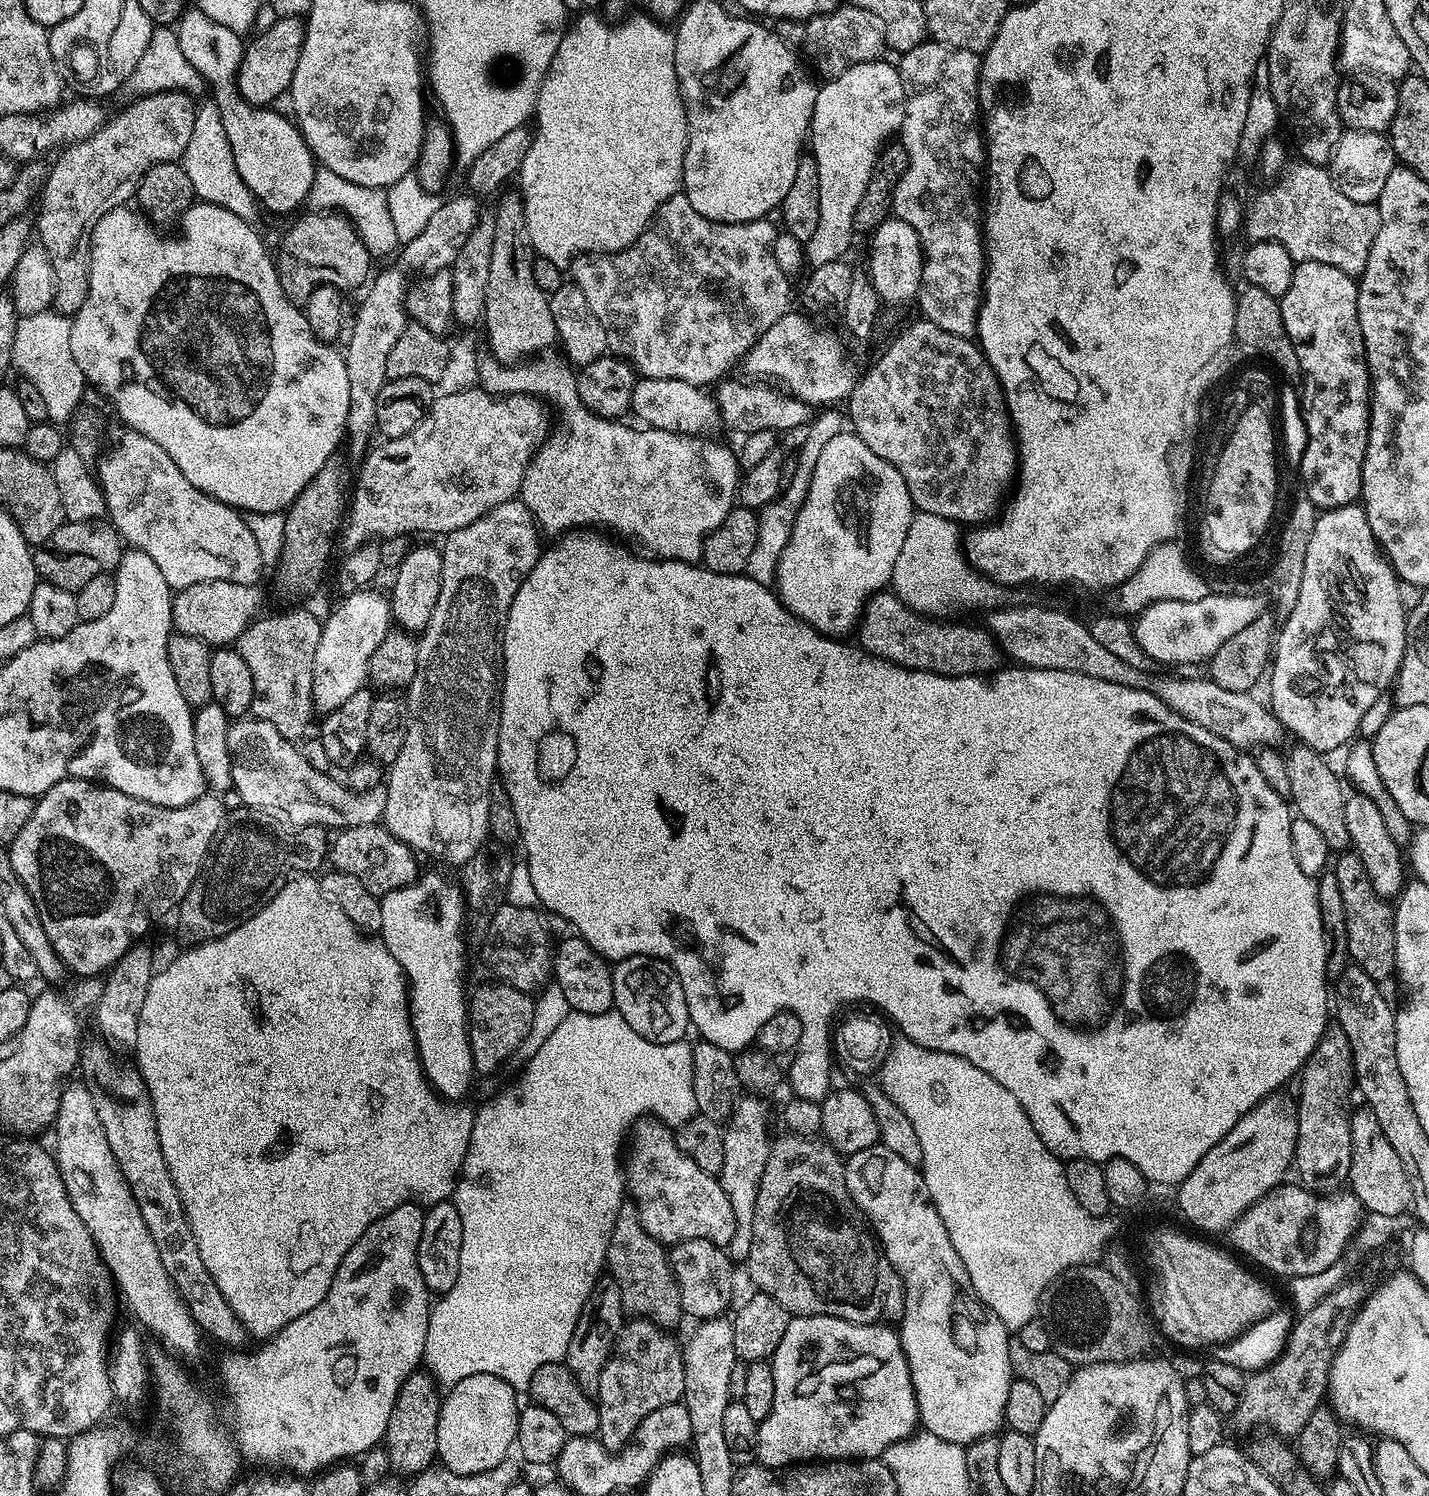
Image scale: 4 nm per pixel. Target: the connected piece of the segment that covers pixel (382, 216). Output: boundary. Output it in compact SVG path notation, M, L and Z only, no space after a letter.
M320 166L316 169L316 177L306 200L313 209L339 210L347 216L356 227L356 231L360 233L360 237L364 239L368 251L377 257L384 256L387 252L394 251L393 253L395 253L397 251L401 241L394 230L394 222L390 219L390 206L385 189L367 188L358 186L354 182L346 182L346 178L334 174L334 170Z

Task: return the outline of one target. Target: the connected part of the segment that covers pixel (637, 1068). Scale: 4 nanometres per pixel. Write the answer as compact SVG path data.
M615 1010L611 1012L603 1012L602 1014L586 1014L585 1012L572 1012L566 1020L562 1022L558 1030L551 1034L550 1038L546 1039L542 1048L538 1050L533 1057L523 1065L524 1073L520 1076L520 1084L516 1084L513 1088L505 1090L501 1096L496 1096L493 1100L488 1100L480 1109L474 1112L474 1130L470 1130L470 1146L466 1150L466 1158L464 1159L464 1167L462 1175L456 1181L456 1190L454 1193L454 1203L458 1210L458 1218L462 1218L462 1254L458 1258L458 1282L454 1282L454 1286L450 1286L448 1292L443 1293L439 1297L440 1300L431 1305L428 1314L428 1325L426 1326L426 1342L424 1343L424 1359L423 1367L430 1373L433 1381L437 1385L451 1386L474 1374L492 1374L500 1379L504 1379L510 1387L515 1390L527 1389L530 1378L534 1374L534 1370L538 1370L538 1366L546 1366L547 1364L559 1364L567 1357L568 1347L570 1346L570 1338L574 1334L574 1326L578 1322L578 1314L582 1314L582 1306L586 1306L586 1298L590 1298L590 1290L594 1290L596 1281L600 1279L606 1268L608 1258L608 1247L610 1246L610 1234L614 1230L614 1222L620 1217L620 1213L626 1203L626 1185L624 1182L624 1170L622 1167L622 1149L625 1147L626 1141L629 1139L630 1133L637 1120L641 1118L652 1117L661 1120L663 1124L669 1126L679 1126L688 1121L691 1116L697 1115L696 1099L694 1098L694 1070L692 1069L692 1044L687 1039L679 1040L678 1042L670 1042L669 1044L659 1044L658 1042L650 1042L646 1038L642 1038L630 1026L630 1022L626 1022L626 1018L622 1018L622 1014Z

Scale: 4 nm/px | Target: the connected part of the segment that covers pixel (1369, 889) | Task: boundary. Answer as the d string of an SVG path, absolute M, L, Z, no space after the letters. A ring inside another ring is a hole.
M1344 850L1335 857L1334 875L1338 878L1338 890L1342 894L1342 906L1346 906L1346 938L1348 959L1357 964L1377 982L1396 976L1396 939L1394 938L1394 908L1385 897L1379 896L1362 866L1362 858L1351 850Z

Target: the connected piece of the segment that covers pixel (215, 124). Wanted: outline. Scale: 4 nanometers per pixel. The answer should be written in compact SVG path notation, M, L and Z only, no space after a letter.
M211 98L205 99L204 103L201 101L196 109L193 133L190 134L189 145L184 149L180 163L197 199L203 203L220 205L231 213L238 214L248 223L257 223L258 214L260 215L259 205L254 200L252 192L242 182L237 167L234 166L230 142L222 123L221 110Z

